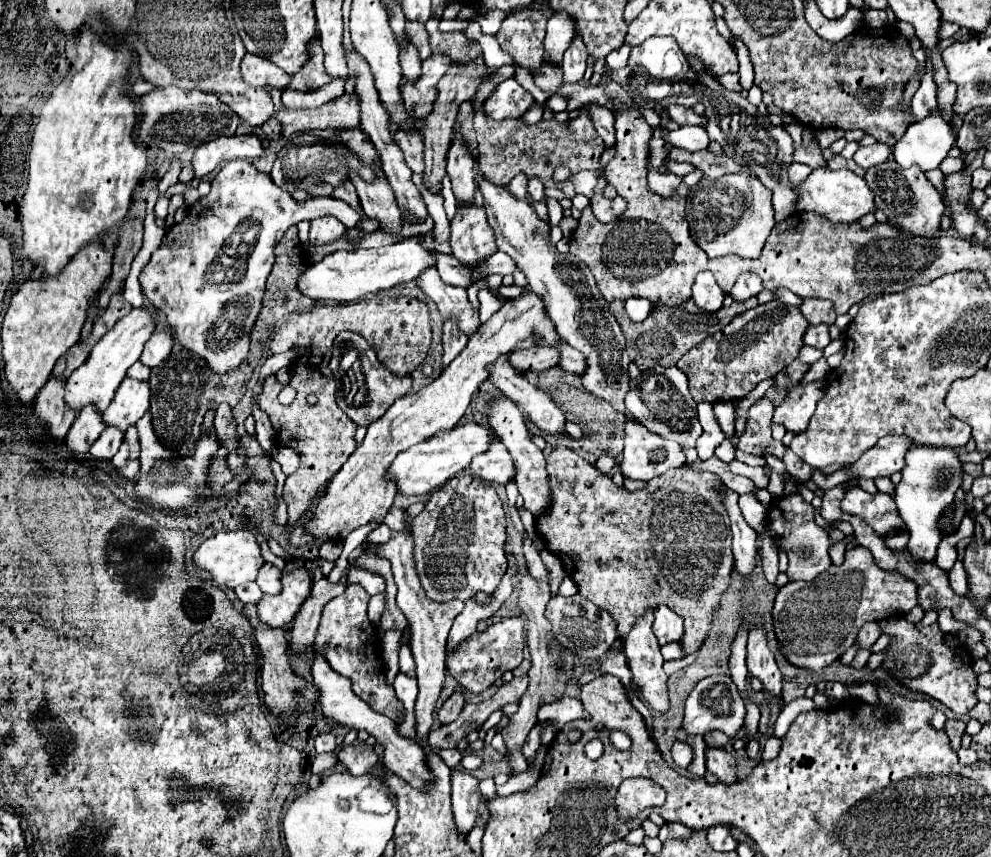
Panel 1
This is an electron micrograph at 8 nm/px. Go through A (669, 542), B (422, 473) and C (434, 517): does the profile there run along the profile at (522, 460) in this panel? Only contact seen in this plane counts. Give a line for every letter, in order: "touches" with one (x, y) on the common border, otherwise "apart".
A: touches (549, 488)
B: touches (493, 433)
C: apart

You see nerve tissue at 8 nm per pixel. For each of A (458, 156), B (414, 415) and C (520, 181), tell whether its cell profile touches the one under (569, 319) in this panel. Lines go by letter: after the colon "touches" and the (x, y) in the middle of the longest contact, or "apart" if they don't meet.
A: touches (475, 178)
B: touches (556, 329)
C: touches (513, 196)

